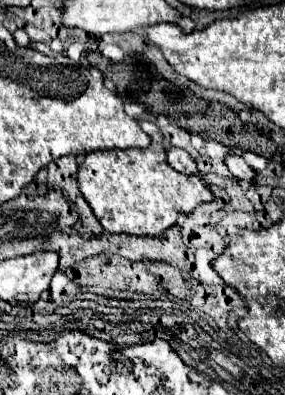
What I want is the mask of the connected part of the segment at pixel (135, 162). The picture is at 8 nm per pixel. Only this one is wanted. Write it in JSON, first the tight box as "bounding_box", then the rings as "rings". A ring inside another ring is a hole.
{"bounding_box":[78,120,214,236],"rings":[[[140,120],[144,130],[150,134],[152,144],[146,150],[98,150],[84,158],[78,170],[78,188],[84,200],[90,204],[92,212],[100,220],[102,228],[112,234],[134,234],[134,236],[160,236],[166,228],[174,226],[180,214],[190,214],[198,204],[210,202],[214,196],[196,176],[186,176],[168,166],[162,146],[162,132],[154,132],[152,122]]]}

